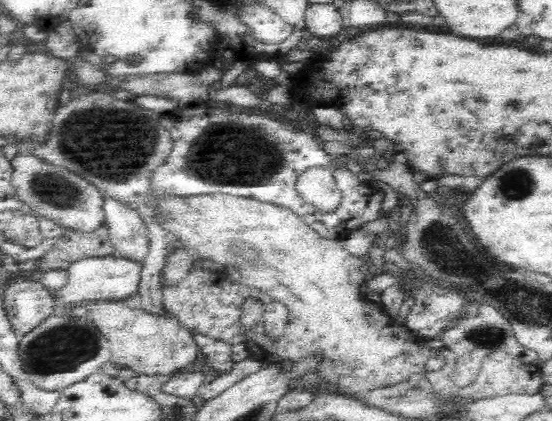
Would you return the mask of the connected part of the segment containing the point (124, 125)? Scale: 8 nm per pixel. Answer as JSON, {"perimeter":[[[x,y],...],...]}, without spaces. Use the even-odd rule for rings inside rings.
{"perimeter":[[[92,90],[74,99],[62,101],[52,124],[48,142],[42,148],[34,148],[32,151],[30,147],[16,146],[49,164],[62,166],[78,174],[142,215],[142,219],[150,227],[150,246],[141,272],[139,294],[142,299],[138,305],[154,314],[163,313],[163,270],[167,263],[166,254],[170,253],[173,242],[164,237],[168,232],[157,224],[153,213],[142,204],[142,198],[152,194],[154,170],[164,164],[172,152],[173,138],[161,123],[161,114],[142,108],[134,100],[124,101],[108,92]]]}

